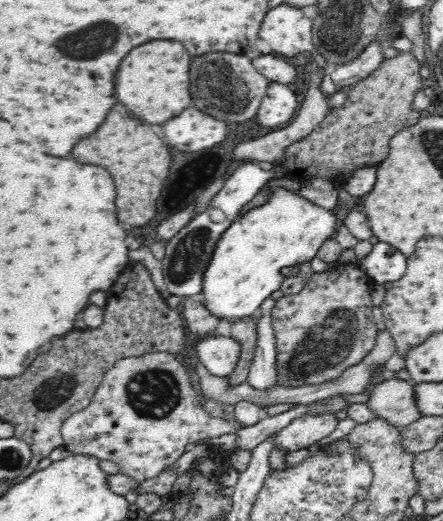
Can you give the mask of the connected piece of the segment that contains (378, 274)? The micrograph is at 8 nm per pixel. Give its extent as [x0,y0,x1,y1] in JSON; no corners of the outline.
[355,242,407,284]

